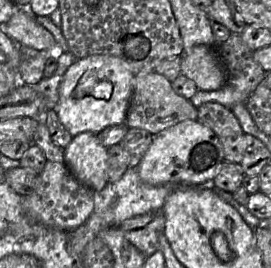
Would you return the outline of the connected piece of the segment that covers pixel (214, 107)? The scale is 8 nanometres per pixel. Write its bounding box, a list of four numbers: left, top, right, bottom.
[197,102,244,163]

